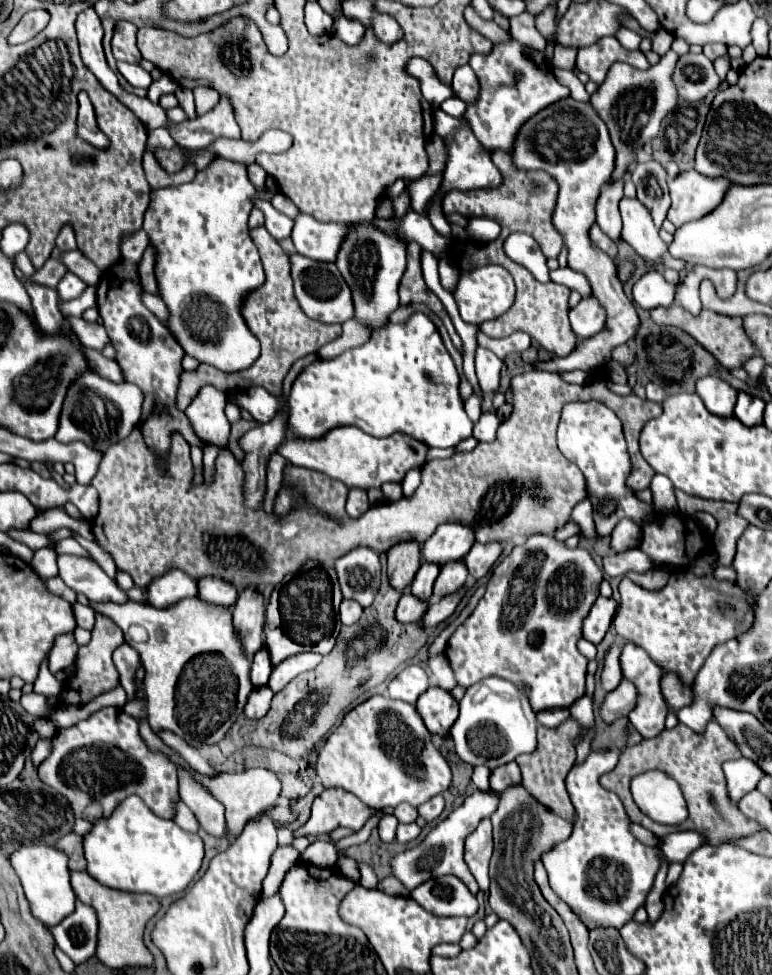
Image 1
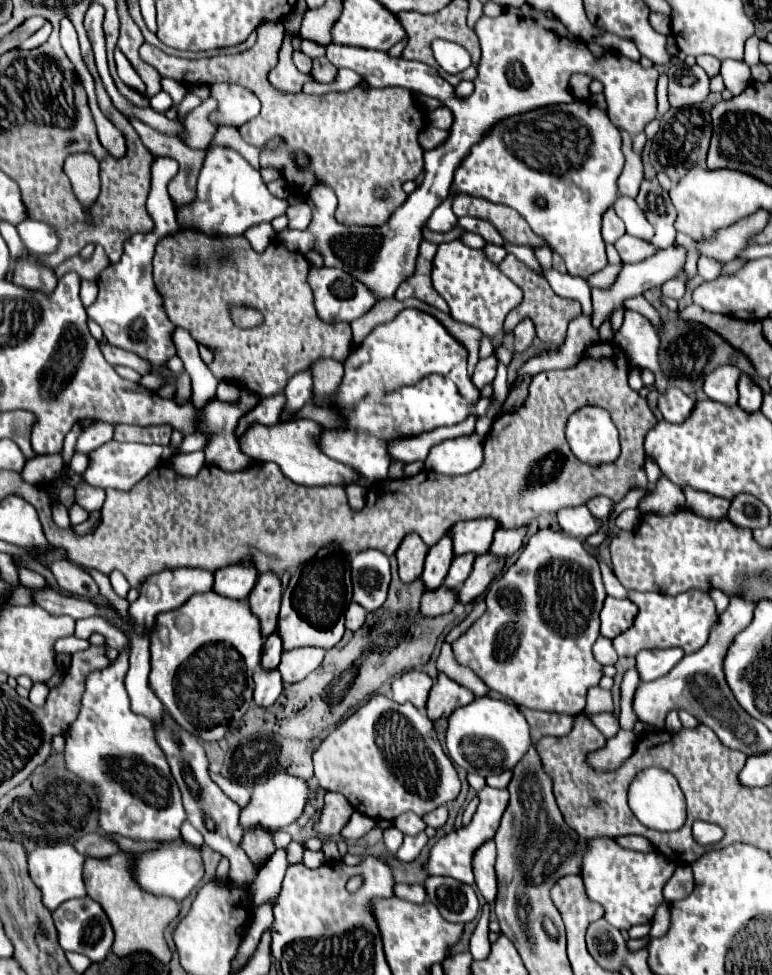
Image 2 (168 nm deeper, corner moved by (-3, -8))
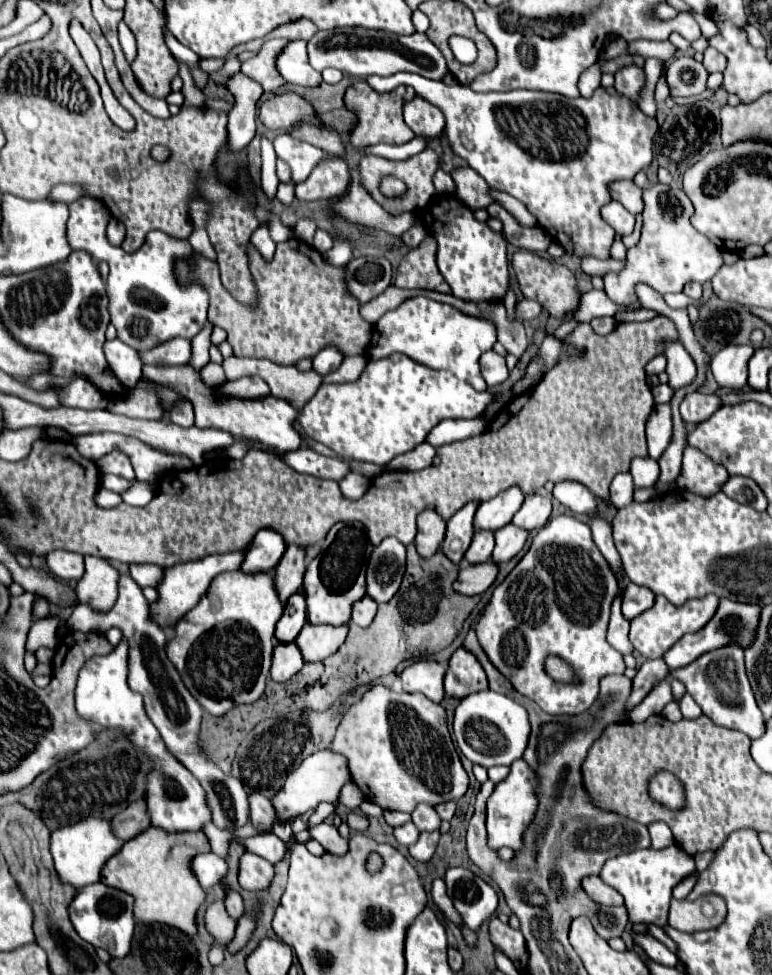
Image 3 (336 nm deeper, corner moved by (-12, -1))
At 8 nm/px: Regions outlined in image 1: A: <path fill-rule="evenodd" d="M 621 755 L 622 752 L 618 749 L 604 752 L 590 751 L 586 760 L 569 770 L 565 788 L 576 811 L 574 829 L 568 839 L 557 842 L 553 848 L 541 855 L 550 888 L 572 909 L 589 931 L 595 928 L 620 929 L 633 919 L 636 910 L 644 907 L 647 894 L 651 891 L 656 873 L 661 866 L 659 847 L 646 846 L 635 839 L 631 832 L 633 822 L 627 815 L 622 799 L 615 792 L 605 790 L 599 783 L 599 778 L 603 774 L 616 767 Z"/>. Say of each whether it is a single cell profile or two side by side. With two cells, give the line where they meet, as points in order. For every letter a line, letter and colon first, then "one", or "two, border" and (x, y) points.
A: one

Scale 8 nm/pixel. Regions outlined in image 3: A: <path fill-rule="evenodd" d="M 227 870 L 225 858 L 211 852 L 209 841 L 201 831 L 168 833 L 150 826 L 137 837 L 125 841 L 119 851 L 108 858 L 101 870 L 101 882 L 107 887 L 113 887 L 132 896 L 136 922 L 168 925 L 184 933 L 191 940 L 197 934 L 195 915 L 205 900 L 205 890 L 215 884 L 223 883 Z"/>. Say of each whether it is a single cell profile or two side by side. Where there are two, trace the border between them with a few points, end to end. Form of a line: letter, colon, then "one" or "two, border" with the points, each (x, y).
A: two, border (210, 852), (199, 852), (190, 860), (188, 866), (190, 872), (204, 890)

